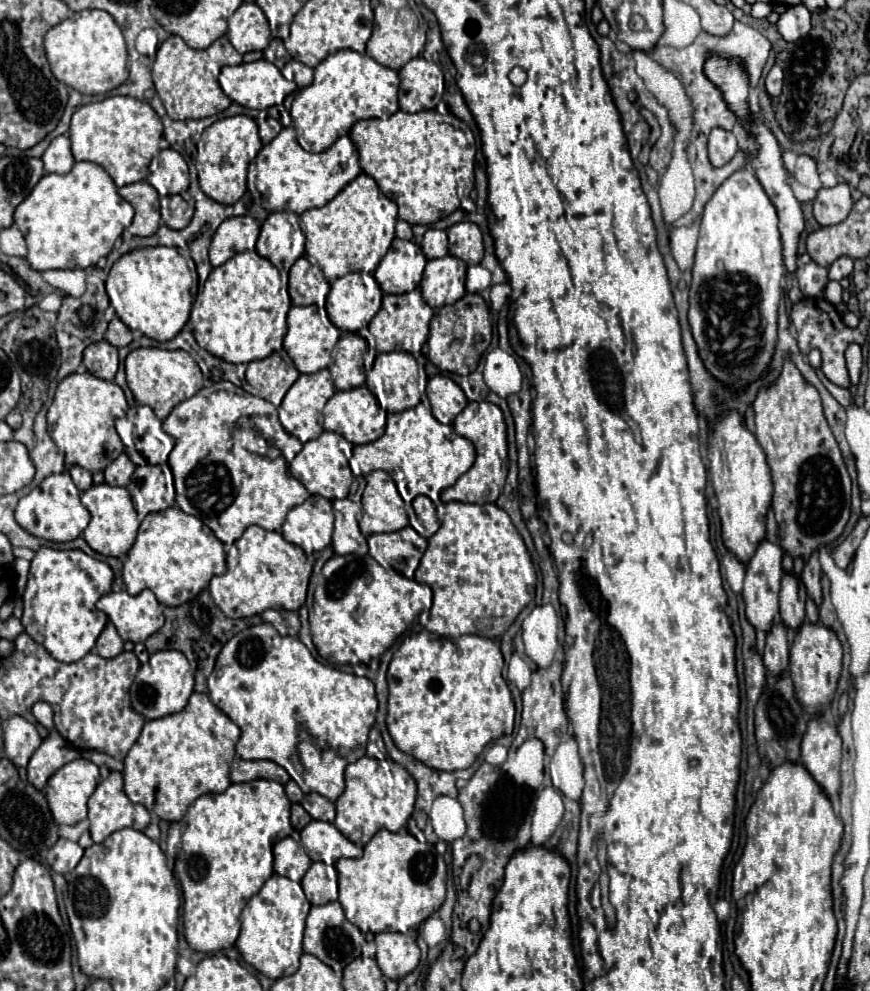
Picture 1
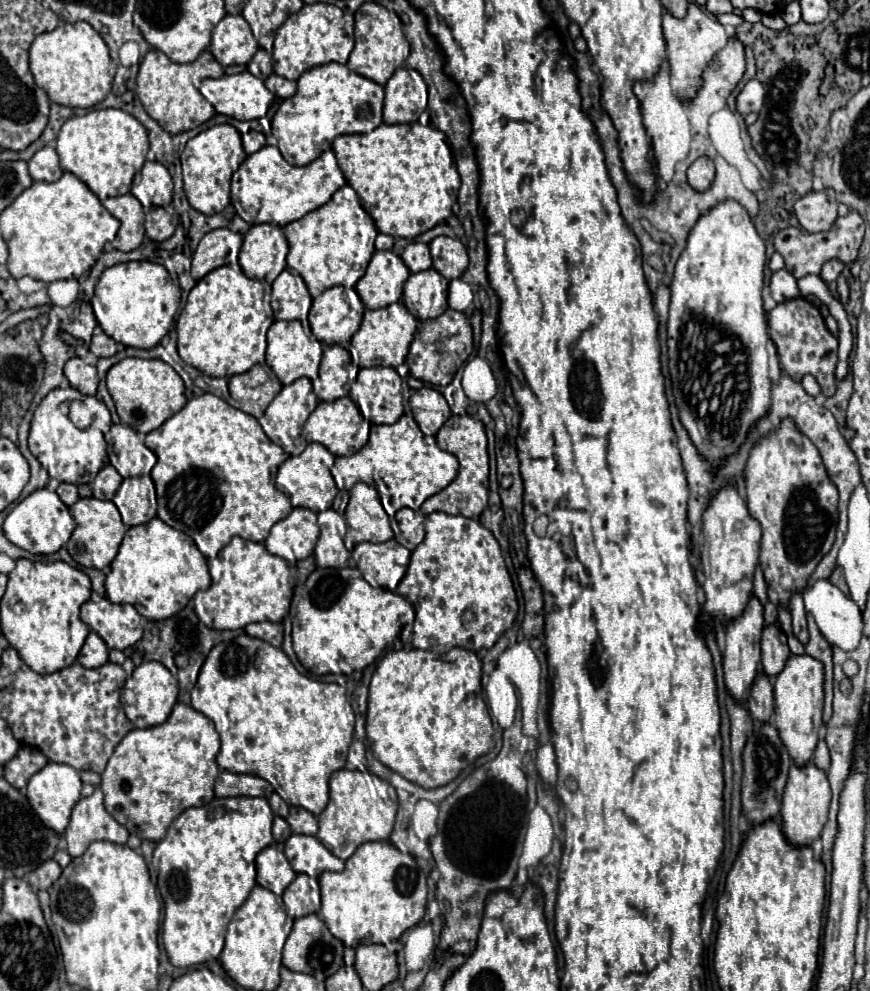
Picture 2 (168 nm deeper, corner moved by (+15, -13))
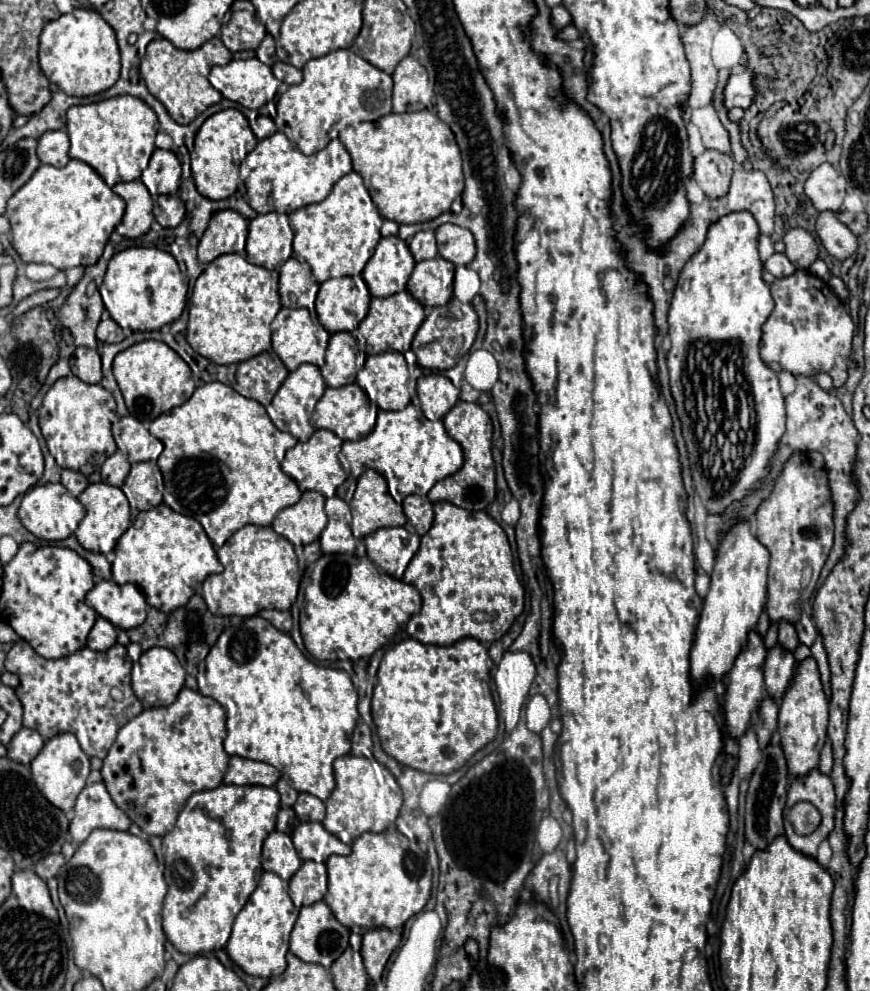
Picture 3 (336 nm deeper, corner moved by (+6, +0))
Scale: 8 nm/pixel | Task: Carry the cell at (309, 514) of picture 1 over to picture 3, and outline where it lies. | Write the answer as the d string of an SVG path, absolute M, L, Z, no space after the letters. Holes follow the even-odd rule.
M305 491L295 505L279 511L273 521L273 529L293 545L307 545L319 539L325 525L325 497L317 491Z

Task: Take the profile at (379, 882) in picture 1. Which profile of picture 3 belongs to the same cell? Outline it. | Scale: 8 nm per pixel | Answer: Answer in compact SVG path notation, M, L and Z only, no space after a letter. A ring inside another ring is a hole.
M391 825L381 833L363 833L349 855L327 859L325 903L339 923L363 935L373 927L399 927L417 915L431 895L431 865L417 843L411 843Z

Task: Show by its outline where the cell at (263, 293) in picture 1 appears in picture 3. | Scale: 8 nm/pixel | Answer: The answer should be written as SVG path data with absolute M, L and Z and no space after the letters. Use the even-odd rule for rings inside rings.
M237 253L219 255L195 281L186 339L193 351L217 365L241 363L271 349L271 321L281 308L276 271L253 265Z

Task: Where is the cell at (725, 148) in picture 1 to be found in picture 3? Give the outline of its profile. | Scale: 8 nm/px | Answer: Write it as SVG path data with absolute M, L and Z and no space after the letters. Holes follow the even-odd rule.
M707 149L703 155L695 157L695 181L709 199L719 199L727 195L733 171L735 161L719 151Z

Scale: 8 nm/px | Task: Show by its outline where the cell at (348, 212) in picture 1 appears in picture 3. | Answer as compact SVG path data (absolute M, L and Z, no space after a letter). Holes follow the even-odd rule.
M355 171L341 177L321 203L293 211L289 215L289 221L295 231L293 255L307 261L317 283L323 283L329 277L359 275L373 255L377 241L381 239L379 229L383 223L375 203L363 185L363 179Z

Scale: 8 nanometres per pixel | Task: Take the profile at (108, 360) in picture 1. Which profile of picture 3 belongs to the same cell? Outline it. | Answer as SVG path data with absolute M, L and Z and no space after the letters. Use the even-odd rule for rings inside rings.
M77 347L71 357L71 373L85 383L99 383L103 373L101 373L101 357L97 349Z

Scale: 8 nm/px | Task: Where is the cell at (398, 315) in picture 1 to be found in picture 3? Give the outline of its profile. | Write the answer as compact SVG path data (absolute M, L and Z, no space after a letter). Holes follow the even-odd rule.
M407 291L395 293L385 299L379 299L379 297L371 299L369 313L359 325L359 333L367 339L367 355L377 355L385 351L399 351L399 353L409 351L413 335L421 327L423 319L425 319L423 305L417 303Z

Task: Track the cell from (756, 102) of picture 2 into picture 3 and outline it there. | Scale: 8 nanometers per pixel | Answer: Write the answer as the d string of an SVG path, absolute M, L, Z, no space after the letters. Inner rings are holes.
M745 71L741 75L731 75L723 89L723 105L727 109L733 109L733 107L747 109L753 101L753 95L755 95L753 73Z

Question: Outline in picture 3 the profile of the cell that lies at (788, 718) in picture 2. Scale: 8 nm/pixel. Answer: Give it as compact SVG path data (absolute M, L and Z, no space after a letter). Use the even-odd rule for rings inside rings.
M809 657L797 665L795 679L779 703L777 729L781 735L781 749L785 751L785 759L789 763L789 777L807 775L817 767L821 747L825 745L827 739L827 717L829 717L829 701L819 681L817 663L813 657Z

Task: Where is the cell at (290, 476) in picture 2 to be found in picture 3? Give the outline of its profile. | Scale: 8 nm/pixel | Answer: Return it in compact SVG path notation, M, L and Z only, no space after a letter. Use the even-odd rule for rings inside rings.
M317 429L309 441L305 443L297 443L293 449L289 449L285 453L285 459L281 463L283 471L293 477L299 485L301 491L317 491L325 497L333 497L335 495L335 489L347 479L347 473L343 471L337 455L341 451L341 445L343 441L333 435L333 431L325 431L325 429Z

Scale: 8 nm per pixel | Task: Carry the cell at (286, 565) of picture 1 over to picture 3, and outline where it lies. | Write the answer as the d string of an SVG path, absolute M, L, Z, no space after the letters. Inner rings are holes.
M245 525L239 531L231 535L231 539L219 548L217 557L224 567L223 573L209 575L202 583L202 597L215 615L239 615L239 617L251 617L259 613L261 609L289 609L297 599L299 579L301 571L297 565L297 555L293 551L293 543L289 543L285 537L277 535L271 527L257 527L257 525Z

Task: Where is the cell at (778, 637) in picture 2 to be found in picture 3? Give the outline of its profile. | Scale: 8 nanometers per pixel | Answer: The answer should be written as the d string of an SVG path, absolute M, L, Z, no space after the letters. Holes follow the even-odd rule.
M775 645L767 653L763 673L765 673L765 689L767 689L769 697L779 701L785 695L785 691L793 679L793 673L795 673L793 653L787 653L781 645Z

